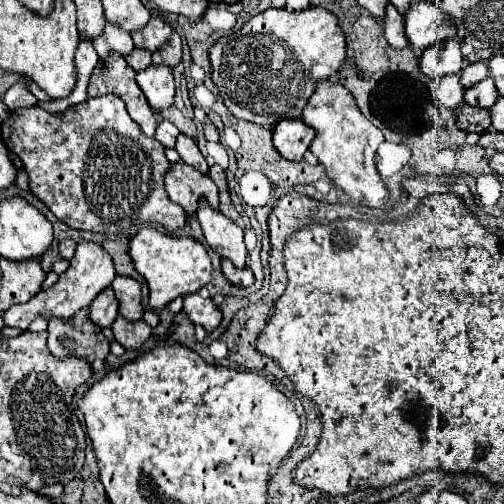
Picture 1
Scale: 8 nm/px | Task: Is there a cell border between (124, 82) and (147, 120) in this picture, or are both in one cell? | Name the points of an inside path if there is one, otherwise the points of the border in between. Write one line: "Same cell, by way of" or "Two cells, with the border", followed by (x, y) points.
Same cell, by way of (132, 102)

